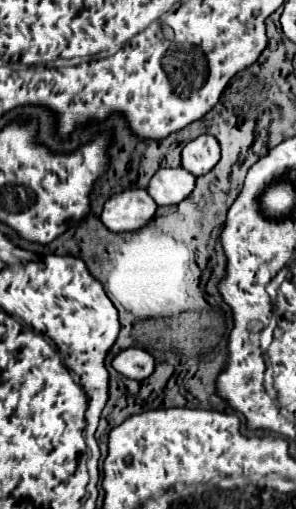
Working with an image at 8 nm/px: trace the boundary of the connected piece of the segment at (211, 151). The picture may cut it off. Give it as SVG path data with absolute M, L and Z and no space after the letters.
M209 134L191 140L181 152L181 168L191 172L193 176L207 174L217 162L219 162L219 142Z

